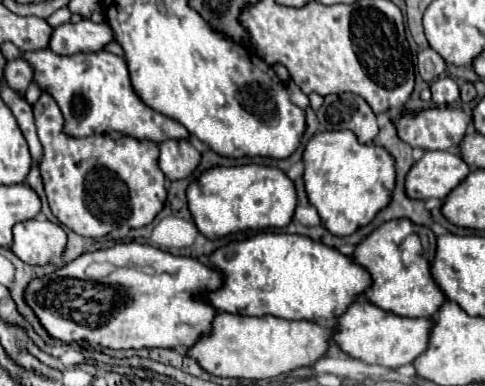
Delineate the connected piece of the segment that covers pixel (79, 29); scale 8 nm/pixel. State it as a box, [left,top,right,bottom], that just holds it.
[49,21,113,55]

